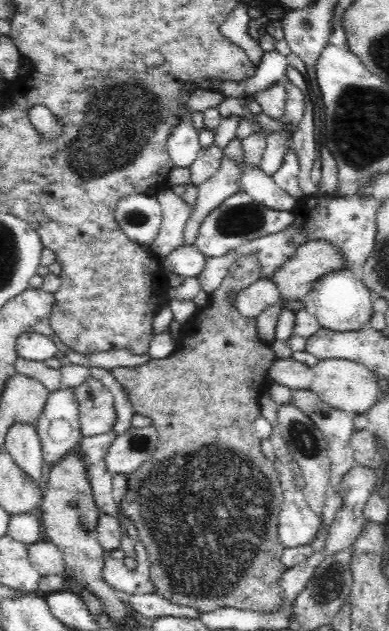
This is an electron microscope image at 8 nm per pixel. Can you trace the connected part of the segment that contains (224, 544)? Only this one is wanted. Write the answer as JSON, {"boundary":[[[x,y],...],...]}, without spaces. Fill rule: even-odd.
{"boundary":[[[243,255],[242,257],[229,268],[229,270],[234,270],[234,276],[227,276],[219,285],[219,288],[209,295],[207,305],[199,308],[194,317],[183,326],[182,336],[177,340],[176,350],[170,357],[159,359],[150,357],[147,362],[143,362],[139,366],[114,368],[111,372],[133,403],[134,414],[151,420],[160,438],[155,454],[147,462],[141,463],[137,470],[126,475],[128,490],[125,498],[120,503],[122,509],[125,510],[127,516],[133,521],[135,528],[138,530],[140,541],[143,543],[147,559],[149,559],[150,579],[155,585],[156,593],[169,602],[179,606],[191,606],[191,608],[199,612],[211,612],[217,608],[233,608],[235,610],[249,610],[256,612],[256,614],[266,615],[270,612],[277,612],[283,606],[280,578],[288,569],[281,562],[286,546],[283,546],[278,535],[278,516],[282,507],[283,497],[279,473],[275,463],[269,460],[262,451],[262,441],[253,433],[251,423],[261,415],[259,399],[261,392],[267,389],[267,372],[276,357],[270,344],[263,342],[257,335],[256,318],[245,318],[244,315],[239,314],[236,306],[229,300],[237,294],[237,290],[241,285],[248,282],[251,278],[258,277],[261,271],[259,260],[257,260],[255,255]],[[155,506],[161,508],[161,510],[165,508],[165,514],[159,514],[157,518],[151,520],[151,516],[155,516],[155,510],[151,510],[151,508],[155,508]]]}

